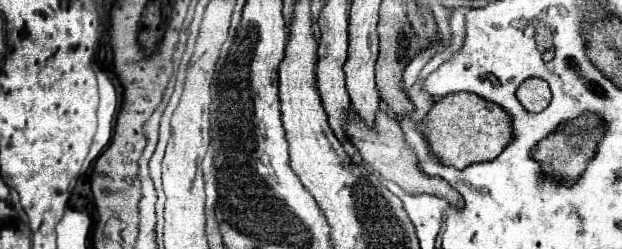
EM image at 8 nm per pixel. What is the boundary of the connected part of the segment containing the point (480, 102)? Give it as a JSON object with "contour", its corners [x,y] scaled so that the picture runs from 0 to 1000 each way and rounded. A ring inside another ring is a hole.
{"contour":[[[727,373],[711,390],[691,438],[682,494],[685,502],[678,518],[698,622],[714,663],[727,663],[733,679],[797,639],[807,598],[817,590],[820,558],[826,558],[820,454],[807,446],[807,430],[801,430],[797,414],[781,406],[762,373]]]}

